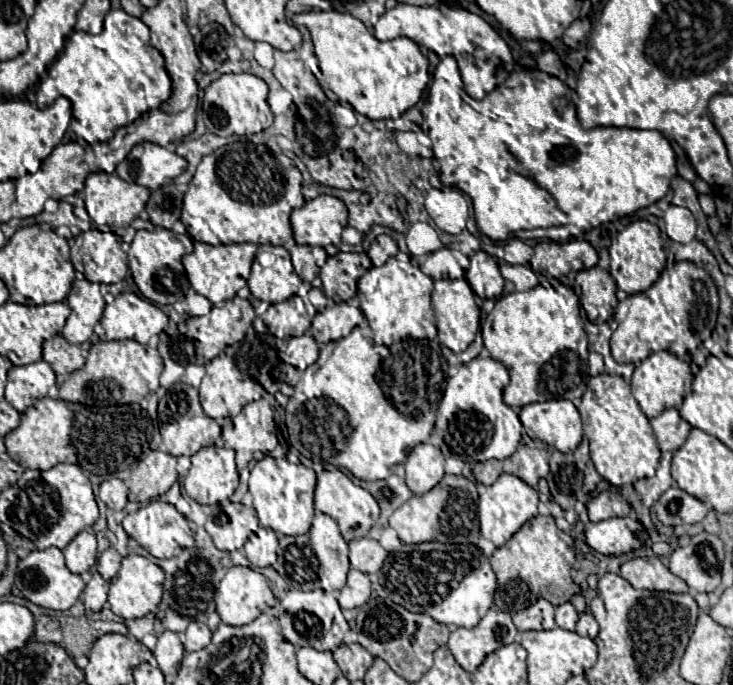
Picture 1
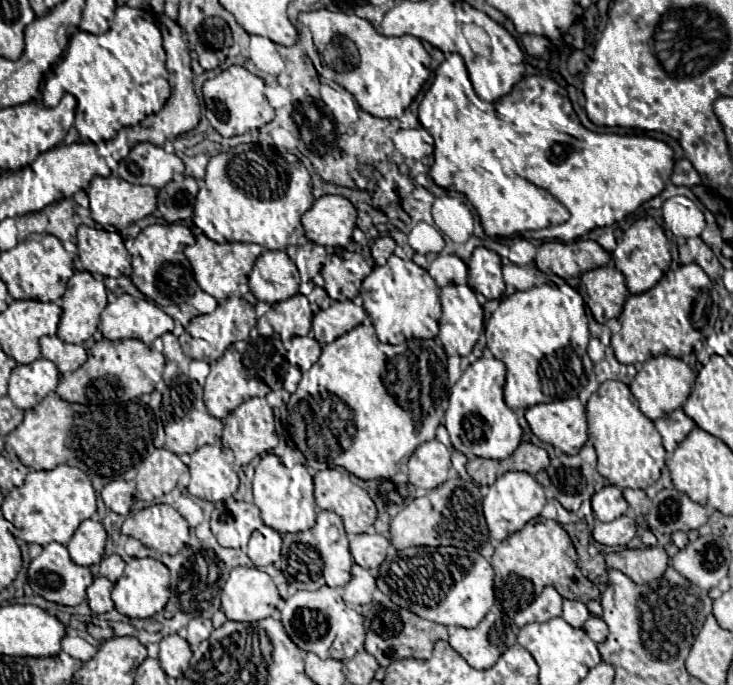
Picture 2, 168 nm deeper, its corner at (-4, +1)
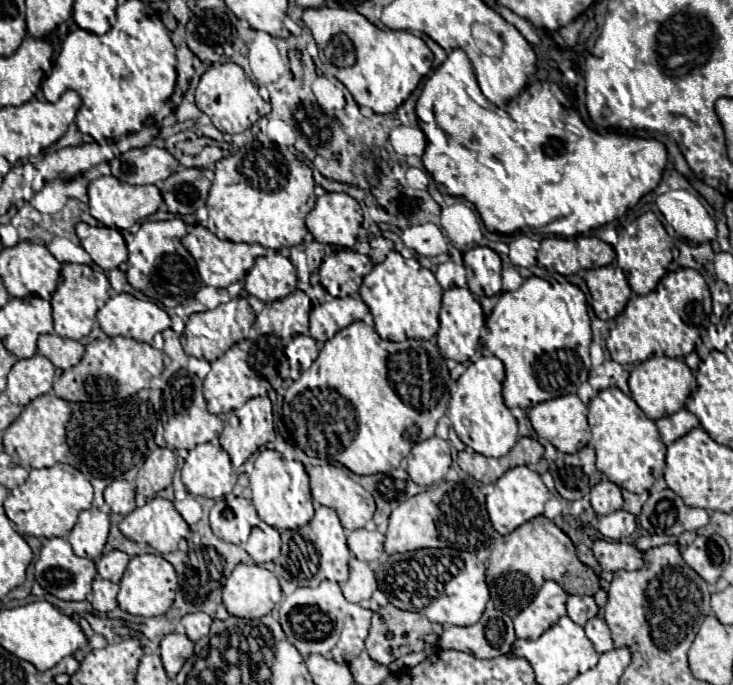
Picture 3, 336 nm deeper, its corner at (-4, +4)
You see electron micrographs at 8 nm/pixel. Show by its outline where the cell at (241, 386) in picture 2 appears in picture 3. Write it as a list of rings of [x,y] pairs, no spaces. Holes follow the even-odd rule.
[[[234,345],[218,360],[212,362],[212,370],[204,378],[204,398],[208,402],[208,410],[212,414],[226,414],[230,410],[240,408],[246,404],[246,400],[254,396],[264,396],[268,392],[270,384],[250,366],[248,363],[248,353],[241,350],[238,345]]]

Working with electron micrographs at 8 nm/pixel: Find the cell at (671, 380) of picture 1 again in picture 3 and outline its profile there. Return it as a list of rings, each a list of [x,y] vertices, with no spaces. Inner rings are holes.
[[[654,356],[654,358],[638,364],[630,372],[628,384],[630,384],[630,394],[632,394],[634,402],[640,406],[640,410],[650,420],[672,416],[674,412],[684,408],[686,398],[697,387],[695,376],[693,376],[693,372],[690,372],[690,368],[686,366],[686,362],[678,360],[678,358],[668,358],[668,356],[660,356],[660,358]]]

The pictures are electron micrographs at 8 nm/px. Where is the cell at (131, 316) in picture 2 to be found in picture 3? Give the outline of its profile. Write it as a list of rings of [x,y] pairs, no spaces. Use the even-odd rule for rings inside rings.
[[[114,294],[96,314],[100,328],[108,336],[128,336],[152,344],[156,332],[170,328],[170,316],[150,300],[138,300],[132,294]]]

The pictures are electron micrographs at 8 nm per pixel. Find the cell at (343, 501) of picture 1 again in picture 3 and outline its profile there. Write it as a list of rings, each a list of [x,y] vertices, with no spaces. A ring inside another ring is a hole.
[[[326,464],[326,466],[312,466],[308,470],[308,476],[310,476],[310,490],[312,490],[312,500],[322,504],[322,506],[328,506],[328,508],[334,508],[342,526],[346,530],[358,530],[358,528],[364,528],[368,520],[372,520],[374,516],[374,510],[376,510],[376,504],[374,504],[374,498],[368,490],[364,490],[358,482],[354,482],[351,472],[344,466],[337,464]]]

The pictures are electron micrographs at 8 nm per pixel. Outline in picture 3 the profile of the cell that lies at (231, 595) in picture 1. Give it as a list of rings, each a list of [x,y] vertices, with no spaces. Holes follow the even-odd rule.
[[[238,564],[224,584],[224,606],[238,618],[260,618],[282,600],[278,578],[256,564]]]

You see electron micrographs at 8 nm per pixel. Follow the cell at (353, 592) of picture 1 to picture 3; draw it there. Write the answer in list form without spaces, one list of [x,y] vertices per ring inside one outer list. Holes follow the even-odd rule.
[[[350,558],[350,578],[342,584],[342,592],[344,598],[348,602],[364,602],[370,600],[370,596],[374,594],[374,590],[378,588],[376,578],[372,568],[368,566],[368,562],[360,562],[358,558]]]

